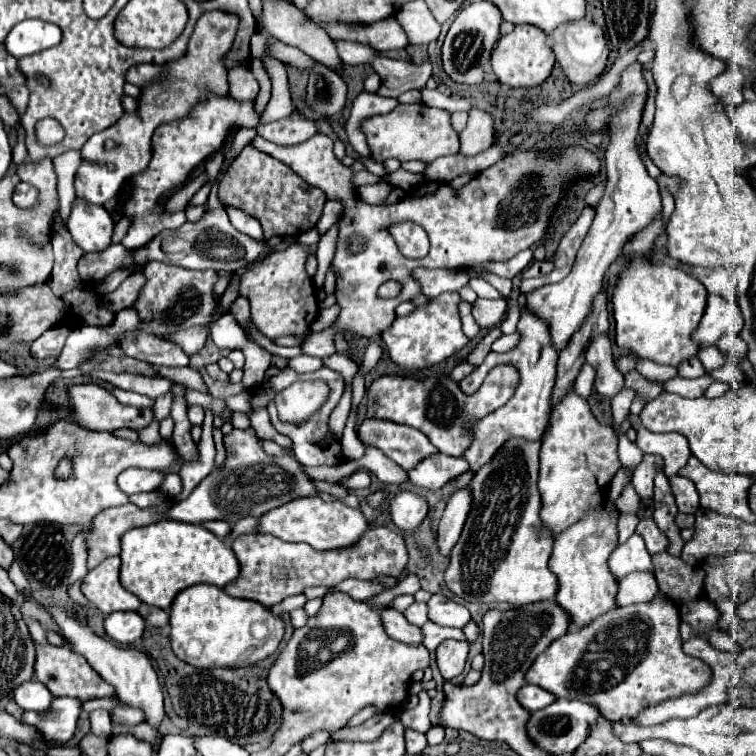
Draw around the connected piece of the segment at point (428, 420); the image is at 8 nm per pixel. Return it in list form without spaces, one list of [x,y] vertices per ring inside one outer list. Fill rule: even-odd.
[[[498,365],[489,372],[477,393],[465,395],[459,389],[459,383],[449,375],[425,379],[415,379],[407,375],[381,375],[371,383],[367,391],[367,413],[379,419],[391,419],[393,423],[415,427],[421,433],[425,433],[441,453],[459,457],[461,451],[467,449],[471,443],[471,419],[479,419],[495,411],[495,407],[507,403],[507,399],[515,393],[517,381],[519,375],[511,365]]]

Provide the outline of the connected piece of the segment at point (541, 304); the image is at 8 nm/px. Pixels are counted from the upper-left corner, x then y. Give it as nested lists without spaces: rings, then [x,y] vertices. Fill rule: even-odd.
[[[635,61],[627,65],[619,77],[621,77],[621,83],[609,95],[609,107],[613,109],[613,113],[609,121],[609,147],[605,153],[607,185],[595,209],[595,219],[577,251],[577,259],[571,273],[559,283],[551,283],[527,293],[527,305],[533,307],[549,323],[553,343],[555,347],[561,347],[561,349],[569,343],[571,335],[579,329],[579,323],[583,323],[583,319],[589,315],[591,299],[599,293],[603,275],[607,267],[617,259],[619,247],[623,247],[625,239],[635,235],[635,231],[641,231],[647,223],[651,223],[651,219],[657,213],[661,213],[661,197],[659,197],[657,181],[649,177],[637,153],[639,125],[641,125],[643,107],[649,93],[647,81],[643,77],[643,65]]]

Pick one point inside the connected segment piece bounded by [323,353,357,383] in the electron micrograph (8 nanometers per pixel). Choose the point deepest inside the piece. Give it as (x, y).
(337, 362)

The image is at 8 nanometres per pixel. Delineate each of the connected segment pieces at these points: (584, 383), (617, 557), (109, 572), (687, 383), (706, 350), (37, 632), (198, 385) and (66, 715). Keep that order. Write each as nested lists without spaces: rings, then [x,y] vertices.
[[[585,363],[575,381],[575,392],[587,399],[591,394],[595,376],[595,370],[589,364]]]
[[[633,533],[625,543],[621,543],[613,551],[613,555],[609,559],[609,567],[617,579],[621,579],[623,575],[627,575],[631,571],[653,571],[651,555],[647,553],[645,543],[639,537],[639,533]]]
[[[119,557],[105,559],[101,565],[97,565],[85,575],[81,585],[83,595],[105,615],[113,611],[137,611],[141,605],[141,599],[137,595],[121,587],[119,567]]]
[[[675,377],[675,379],[669,379],[669,381],[663,385],[663,389],[682,397],[698,398],[703,396],[705,389],[707,389],[711,383],[713,383],[711,377],[709,377],[709,381],[707,381],[707,385],[705,385],[705,379],[703,379],[703,377],[699,377],[699,379]]]
[[[709,345],[709,347],[703,347],[697,355],[705,367],[707,373],[711,373],[713,369],[719,369],[723,363],[725,363],[725,355],[715,347],[715,345]]]
[[[31,621],[28,624],[28,629],[33,641],[41,644],[48,644],[45,629],[38,621]]]
[[[151,365],[151,367],[157,373],[161,373],[163,377],[169,377],[171,381],[179,381],[179,383],[191,387],[191,389],[207,393],[207,387],[205,387],[201,375],[195,369],[191,369],[191,367],[175,367],[175,369],[171,369],[171,367],[159,367],[159,365]]]
[[[55,699],[55,703],[51,703],[51,711],[47,711],[47,715],[35,715],[33,711],[27,711],[27,713],[23,713],[21,721],[25,725],[35,727],[39,737],[45,743],[65,745],[75,733],[79,709],[81,709],[81,701],[77,701],[77,699]]]

